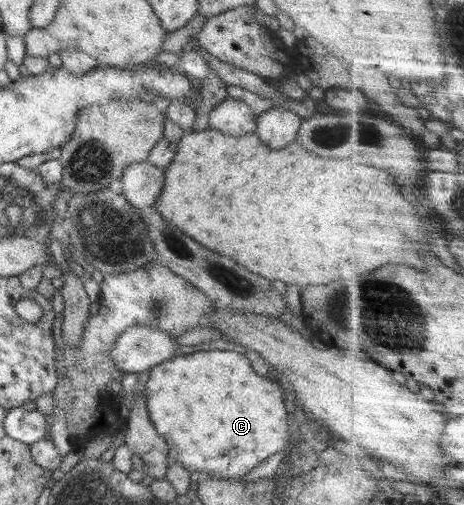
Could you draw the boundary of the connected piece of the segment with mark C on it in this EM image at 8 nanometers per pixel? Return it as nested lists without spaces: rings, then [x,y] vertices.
[[[215,349],[178,354],[154,365],[142,393],[146,399],[149,419],[164,437],[172,462],[185,466],[189,471],[214,478],[241,478],[253,467],[263,463],[269,455],[283,451],[287,445],[289,450],[294,447],[297,435],[292,435],[291,443],[287,435],[289,421],[283,403],[286,388],[273,375],[259,376],[245,354]]]

